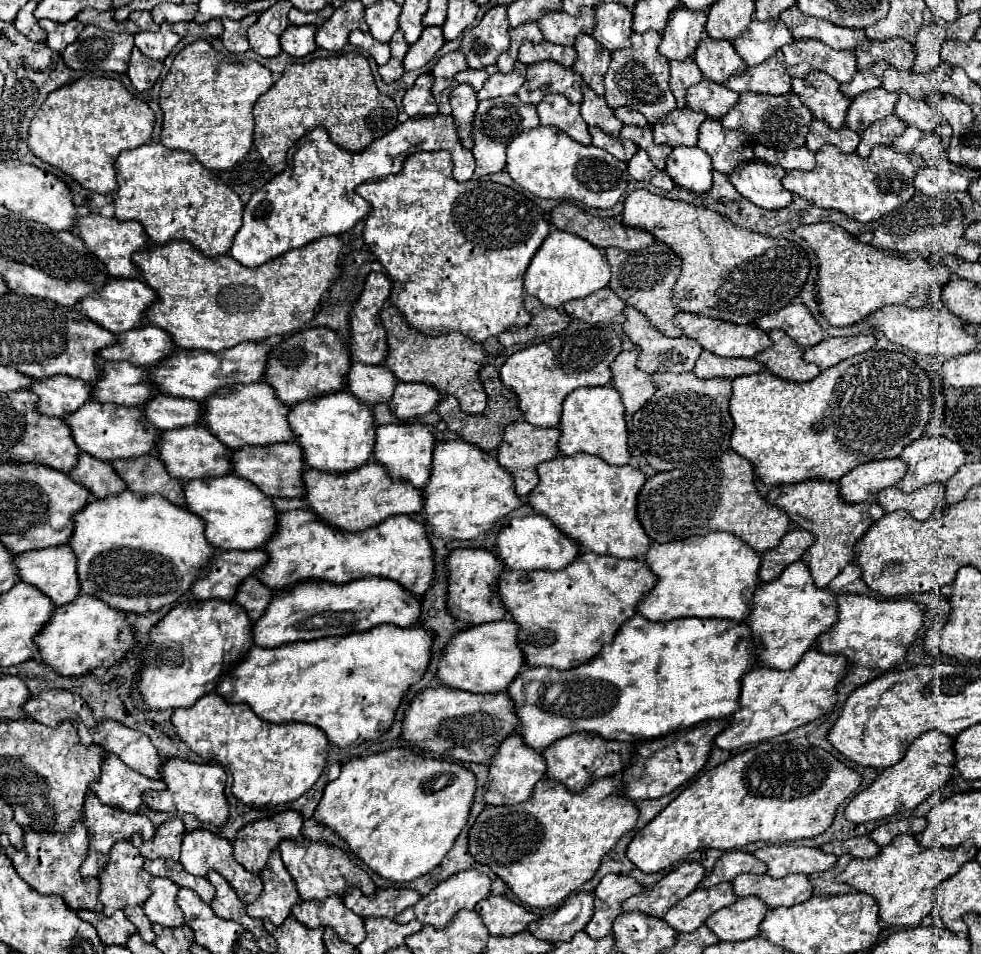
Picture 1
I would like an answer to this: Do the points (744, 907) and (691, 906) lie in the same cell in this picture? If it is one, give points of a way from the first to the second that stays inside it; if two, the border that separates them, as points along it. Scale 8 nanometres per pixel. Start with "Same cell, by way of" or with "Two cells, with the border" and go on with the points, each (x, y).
Two cells, with the border (704, 925), (705, 920), (711, 914), (721, 910), (721, 908), (734, 904), (738, 899)

